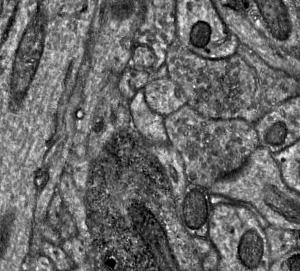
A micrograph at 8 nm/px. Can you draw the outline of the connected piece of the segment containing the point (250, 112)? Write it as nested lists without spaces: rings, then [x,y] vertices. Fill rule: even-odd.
[[[175,38],[167,50],[165,65],[168,77],[181,87],[187,104],[200,115],[210,119],[240,118],[253,124],[262,117],[259,79],[254,69],[238,54],[207,59],[195,54]]]

